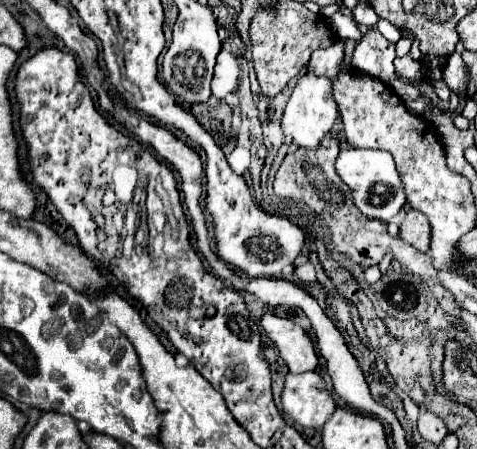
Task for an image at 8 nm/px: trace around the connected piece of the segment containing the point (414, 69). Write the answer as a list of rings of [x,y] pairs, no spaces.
[[[403,56],[403,58],[395,58],[395,70],[401,78],[409,80],[409,82],[419,82],[425,76],[425,66],[417,60],[413,60],[411,56]]]

